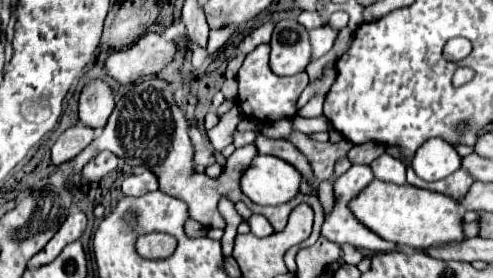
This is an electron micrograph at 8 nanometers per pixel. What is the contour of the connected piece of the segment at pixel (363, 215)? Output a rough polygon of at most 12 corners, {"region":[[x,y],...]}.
{"region":[[374,179],[348,203],[386,241],[464,239],[448,195]]}

